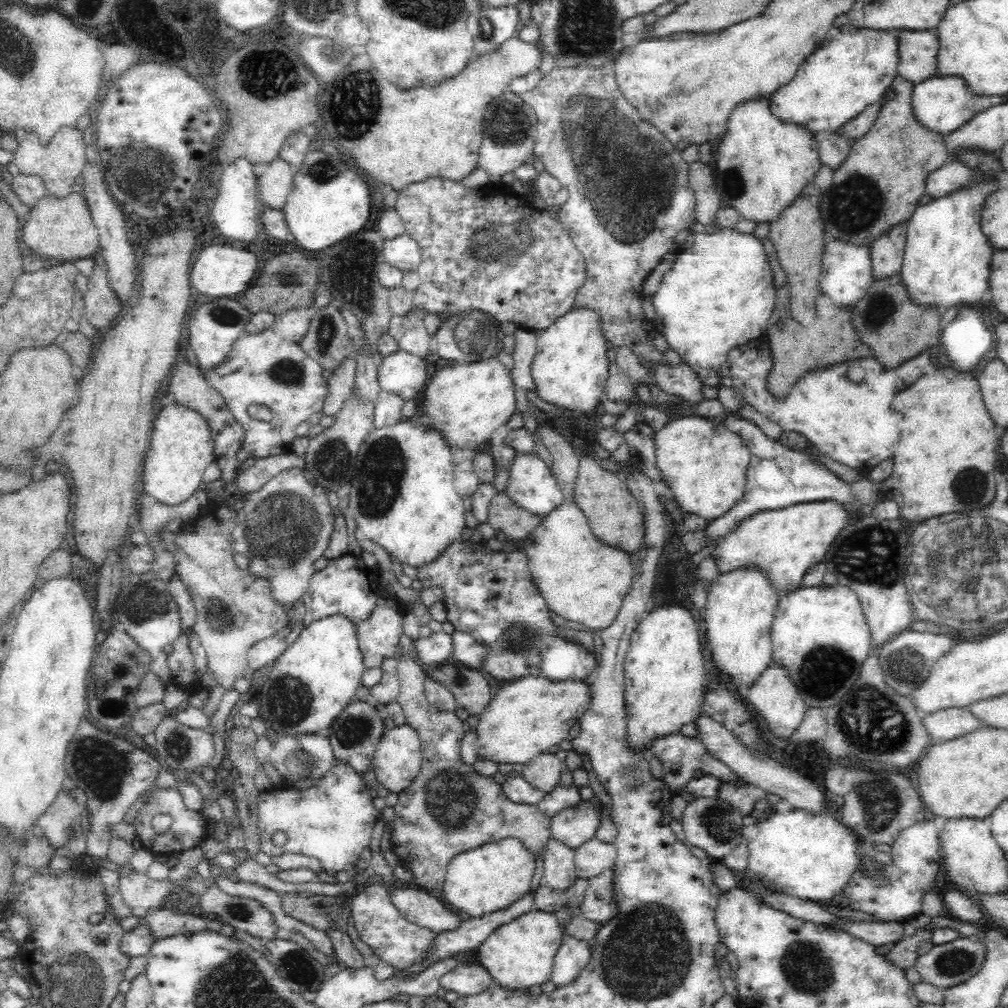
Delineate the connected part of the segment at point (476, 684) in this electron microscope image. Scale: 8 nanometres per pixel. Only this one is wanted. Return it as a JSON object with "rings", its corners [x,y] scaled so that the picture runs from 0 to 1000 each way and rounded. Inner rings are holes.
{"rings":[[[440,657],[433,660],[421,660],[421,665],[432,677],[448,687],[453,701],[462,703],[466,709],[474,709],[486,694],[488,687],[484,675],[473,664],[467,664],[458,658]]]}

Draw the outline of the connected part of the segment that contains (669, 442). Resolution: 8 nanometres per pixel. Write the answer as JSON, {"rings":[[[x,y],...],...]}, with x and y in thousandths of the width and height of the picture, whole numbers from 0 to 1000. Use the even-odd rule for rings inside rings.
{"rings":[[[683,411],[666,415],[649,435],[652,463],[675,506],[705,517],[736,494],[745,450],[736,434],[716,419]]]}

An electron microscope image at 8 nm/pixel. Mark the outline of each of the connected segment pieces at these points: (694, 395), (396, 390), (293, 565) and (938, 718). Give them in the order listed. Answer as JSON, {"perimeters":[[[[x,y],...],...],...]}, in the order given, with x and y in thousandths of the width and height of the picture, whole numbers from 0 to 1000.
{"perimeters":[[[[674,359],[667,365],[661,360],[651,360],[648,363],[648,376],[655,387],[667,393],[676,393],[688,403],[698,397],[696,378],[680,359]]],[[[402,347],[379,355],[375,371],[377,387],[397,392],[402,398],[414,396],[423,383],[423,358]]],[[[288,464],[268,474],[262,482],[244,489],[242,503],[236,507],[236,516],[232,516],[229,541],[233,549],[248,555],[246,565],[256,572],[265,573],[271,581],[271,591],[281,601],[288,601],[306,587],[308,573],[313,569],[312,559],[321,553],[322,544],[328,535],[332,511],[325,499],[321,483],[313,482],[304,475],[297,464]]],[[[942,701],[925,708],[919,707],[915,717],[921,723],[924,736],[946,734],[976,720],[958,701]]]]}

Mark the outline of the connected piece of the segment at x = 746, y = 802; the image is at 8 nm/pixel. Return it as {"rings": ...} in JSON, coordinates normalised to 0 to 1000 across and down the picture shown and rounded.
{"rings":[[[718,776],[712,782],[712,791],[724,797],[737,811],[745,808],[748,798],[760,791],[760,788],[756,782],[743,777],[734,780]]]}

